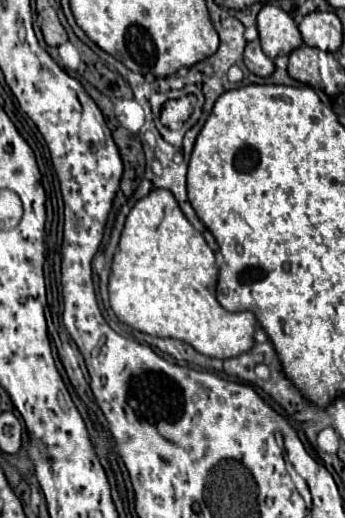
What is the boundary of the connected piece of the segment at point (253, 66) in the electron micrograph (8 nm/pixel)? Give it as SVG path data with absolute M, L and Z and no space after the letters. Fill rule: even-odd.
M259 41L247 43L247 47L245 47L245 65L251 73L255 73L259 77L269 77L275 69L273 61L261 51Z

